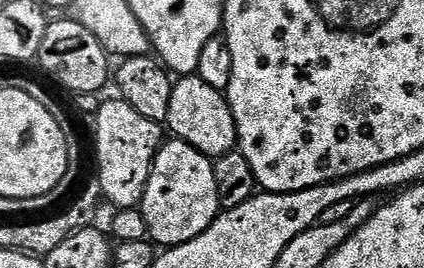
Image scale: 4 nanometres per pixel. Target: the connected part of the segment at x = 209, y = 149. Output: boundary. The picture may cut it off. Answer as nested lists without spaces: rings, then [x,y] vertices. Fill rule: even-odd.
[[[183,76],[172,85],[169,100],[169,116],[165,123],[166,129],[171,130],[178,141],[197,148],[205,157],[212,160],[223,158],[236,149],[239,133],[233,120],[231,106],[227,95],[222,90],[210,87],[198,76]]]

